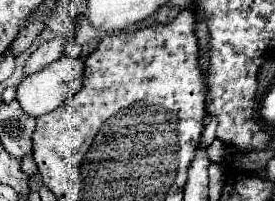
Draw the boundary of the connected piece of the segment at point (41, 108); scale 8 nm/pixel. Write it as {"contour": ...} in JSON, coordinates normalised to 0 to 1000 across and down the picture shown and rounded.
{"contour":[[[218,284],[131,373],[102,373],[65,423],[65,512],[109,582],[145,582],[211,542],[255,473],[298,433],[305,313],[291,294]]]}

